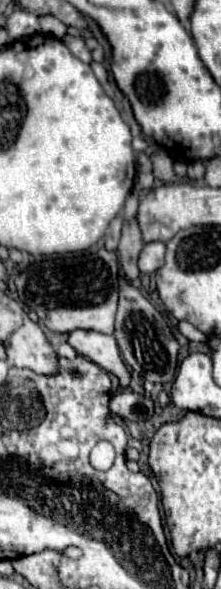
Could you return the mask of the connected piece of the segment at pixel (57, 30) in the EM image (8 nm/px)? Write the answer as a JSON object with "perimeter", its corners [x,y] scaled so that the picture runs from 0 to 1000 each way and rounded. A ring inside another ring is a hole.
{"perimeter":[[[190,27],[181,31],[181,44],[199,58],[226,58],[244,65],[281,65],[290,61],[290,41],[271,34],[253,34],[244,27]]]}

